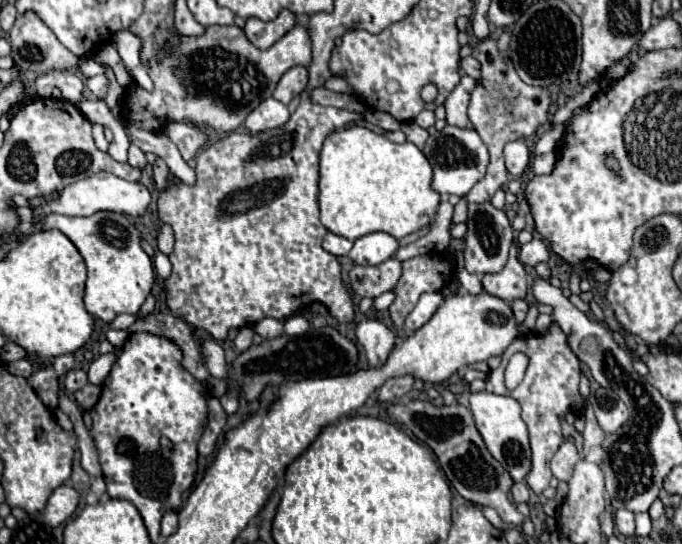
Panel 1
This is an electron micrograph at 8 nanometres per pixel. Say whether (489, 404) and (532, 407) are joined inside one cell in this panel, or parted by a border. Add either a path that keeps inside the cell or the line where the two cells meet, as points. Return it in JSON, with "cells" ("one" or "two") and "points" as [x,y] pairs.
{"cells":"two","points":[[486,391],[496,395],[510,396],[521,405],[522,417],[525,424],[527,424],[532,450],[532,468],[525,480]]}

